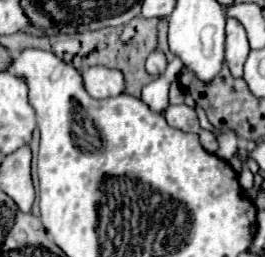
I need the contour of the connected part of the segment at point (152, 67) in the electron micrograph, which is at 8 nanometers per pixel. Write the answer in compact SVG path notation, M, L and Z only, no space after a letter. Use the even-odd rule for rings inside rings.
M153 51L153 53L149 55L147 65L145 65L145 69L147 69L149 75L161 75L161 73L165 71L165 67L167 67L165 55L163 55L163 53L157 53L157 51Z

